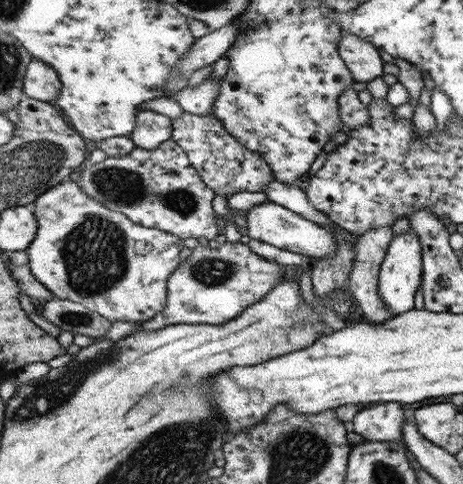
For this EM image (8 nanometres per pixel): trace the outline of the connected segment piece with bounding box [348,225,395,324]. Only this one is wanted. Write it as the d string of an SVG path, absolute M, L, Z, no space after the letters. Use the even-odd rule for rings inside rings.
M384 225L373 228L371 231L361 234L357 237L358 243L356 244L354 269L351 272L351 279L349 280L350 292L353 292L362 312L364 318L373 324L381 324L390 320L395 314L386 306L379 293L379 270L383 263L389 245L393 240L392 225Z

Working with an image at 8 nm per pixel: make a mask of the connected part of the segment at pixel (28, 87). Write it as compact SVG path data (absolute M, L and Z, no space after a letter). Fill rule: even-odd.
M32 58L23 78L25 96L49 102L56 99L63 88L59 73L42 60Z

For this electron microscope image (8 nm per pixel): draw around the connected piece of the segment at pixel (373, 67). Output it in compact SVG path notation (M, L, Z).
M354 34L344 36L339 43L340 54L348 64L358 82L370 82L377 76L383 76L385 62L381 50L373 44L364 42Z

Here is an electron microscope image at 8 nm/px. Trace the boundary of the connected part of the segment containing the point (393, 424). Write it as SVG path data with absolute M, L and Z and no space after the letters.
M377 403L358 410L350 425L365 441L402 443L407 448L403 442L405 420L401 403Z

